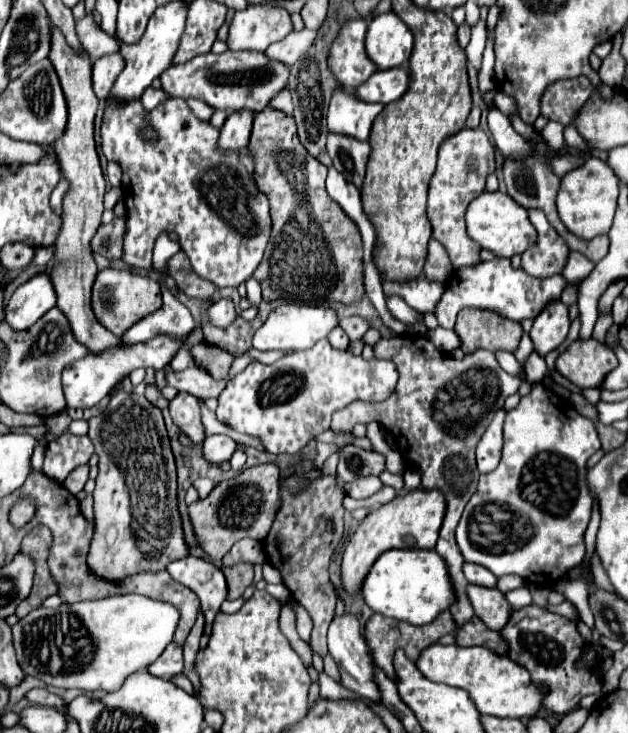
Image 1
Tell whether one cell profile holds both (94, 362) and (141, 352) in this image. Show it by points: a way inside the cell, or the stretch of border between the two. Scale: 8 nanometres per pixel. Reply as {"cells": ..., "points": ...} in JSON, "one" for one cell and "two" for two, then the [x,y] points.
{"cells":"one","points":[[118,363]]}

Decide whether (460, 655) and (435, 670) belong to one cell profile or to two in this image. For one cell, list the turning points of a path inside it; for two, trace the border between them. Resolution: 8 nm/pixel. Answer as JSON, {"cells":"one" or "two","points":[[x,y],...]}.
{"cells":"one","points":[[452,671]]}

